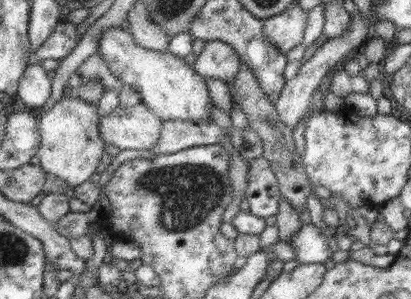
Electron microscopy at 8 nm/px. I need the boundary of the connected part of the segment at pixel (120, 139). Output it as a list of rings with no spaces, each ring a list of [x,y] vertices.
[[[142,103],[130,108],[116,107],[108,116],[100,117],[98,135],[104,145],[112,145],[119,150],[150,150],[156,144],[160,123],[161,120]]]

